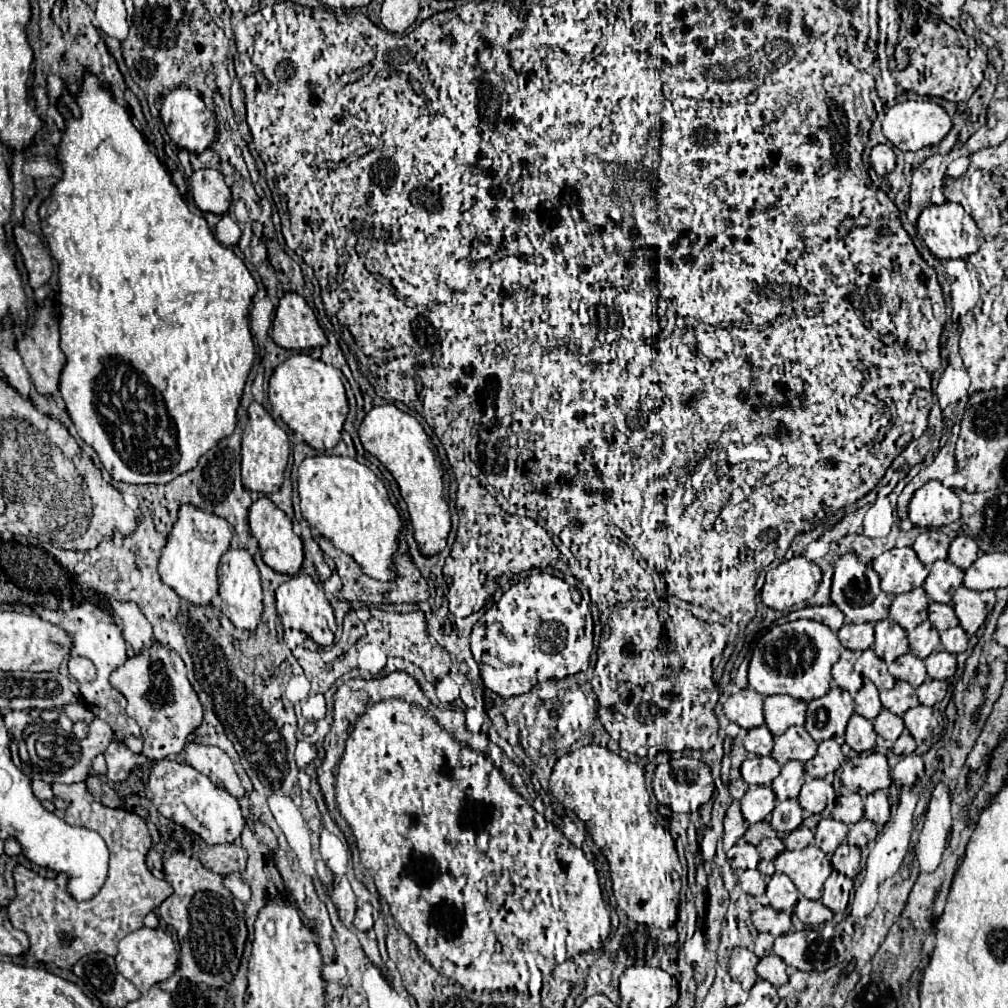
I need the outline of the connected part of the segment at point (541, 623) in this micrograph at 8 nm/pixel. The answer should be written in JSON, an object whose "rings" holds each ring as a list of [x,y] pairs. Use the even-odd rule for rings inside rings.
{"rings":[[[537,572],[511,586],[499,602],[495,602],[473,626],[471,652],[479,664],[483,684],[503,698],[519,696],[529,692],[537,682],[559,680],[577,672],[587,670],[593,646],[592,614],[589,591],[580,582],[575,586],[565,584],[561,578]]]}

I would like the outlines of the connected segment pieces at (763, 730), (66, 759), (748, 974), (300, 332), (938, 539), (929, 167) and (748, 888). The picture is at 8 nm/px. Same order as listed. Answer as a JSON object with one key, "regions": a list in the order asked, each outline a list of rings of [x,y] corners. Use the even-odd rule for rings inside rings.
{"regions":[[[[767,726],[751,728],[745,738],[745,748],[755,756],[769,756],[773,750],[773,734]]],[[[9,710],[9,712],[3,712],[3,718],[5,718],[5,726],[7,726],[9,734],[11,734],[11,742],[13,742],[11,752],[13,752],[15,764],[23,772],[27,772],[31,778],[35,778],[39,774],[39,778],[49,782],[49,784],[53,784],[53,782],[63,782],[63,784],[85,782],[89,778],[93,758],[97,754],[103,754],[107,750],[109,742],[113,740],[113,730],[109,728],[109,724],[95,716],[91,720],[91,724],[89,724],[89,734],[83,740],[75,738],[73,732],[65,732],[61,726],[57,726],[57,722],[43,722],[41,724],[43,734],[39,732],[39,740],[35,740],[35,746],[29,746],[31,740],[25,738],[27,728],[35,726],[37,720],[33,720],[27,710],[21,710],[21,712]]],[[[735,948],[729,958],[729,976],[737,980],[743,986],[743,990],[751,990],[753,984],[757,982],[757,972],[755,972],[757,962],[759,958],[751,950]]],[[[285,294],[279,300],[271,338],[287,350],[309,350],[327,344],[313,310],[299,294]]],[[[927,530],[927,532],[921,532],[917,538],[915,538],[915,544],[913,544],[913,550],[917,552],[919,560],[931,568],[931,564],[935,560],[941,560],[941,558],[947,558],[947,552],[949,552],[949,536],[943,534],[941,530]]],[[[935,154],[931,158],[927,158],[913,174],[913,180],[911,180],[911,198],[909,202],[913,206],[919,206],[919,208],[925,208],[927,204],[927,198],[931,194],[931,190],[935,186],[939,186],[943,180],[943,168],[945,164],[949,162],[949,154],[947,156],[941,156],[941,154]]],[[[747,870],[739,877],[739,886],[748,894],[758,896],[765,892],[766,882],[764,876],[758,870]]]]}

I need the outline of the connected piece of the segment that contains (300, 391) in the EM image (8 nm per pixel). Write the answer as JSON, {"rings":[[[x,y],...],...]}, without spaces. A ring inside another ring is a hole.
{"rings":[[[307,354],[289,356],[283,364],[279,364],[269,380],[269,402],[273,412],[281,416],[281,420],[315,450],[331,450],[343,430],[343,422],[347,418],[347,396],[341,370],[321,360],[315,360]]]}

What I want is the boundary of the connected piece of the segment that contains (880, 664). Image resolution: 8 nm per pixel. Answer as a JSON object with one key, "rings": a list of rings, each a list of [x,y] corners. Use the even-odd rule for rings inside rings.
{"rings":[[[871,648],[861,654],[855,668],[863,678],[871,680],[879,690],[887,690],[887,688],[891,688],[895,684],[895,678],[889,674],[887,664]]]}

